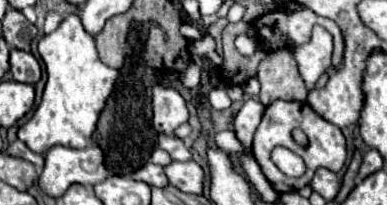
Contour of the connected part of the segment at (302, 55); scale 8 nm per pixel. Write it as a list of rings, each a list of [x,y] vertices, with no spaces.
[[[321,26],[313,28],[313,38],[309,44],[291,46],[291,52],[299,66],[299,74],[309,92],[315,88],[319,76],[331,66],[331,50],[333,50],[331,34]]]

